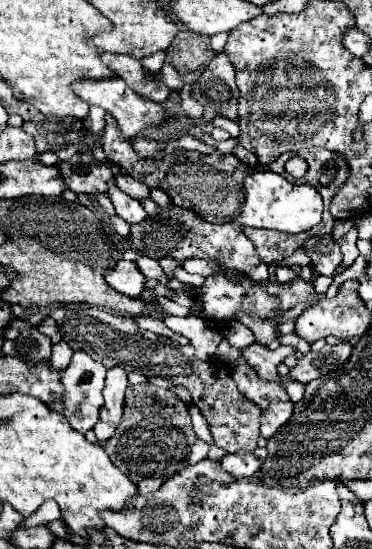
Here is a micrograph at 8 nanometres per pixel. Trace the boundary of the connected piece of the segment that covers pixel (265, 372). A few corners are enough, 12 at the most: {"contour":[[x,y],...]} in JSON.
{"contour":[[262,343],[240,349],[240,357],[268,381],[276,381],[276,365],[296,349]]}

